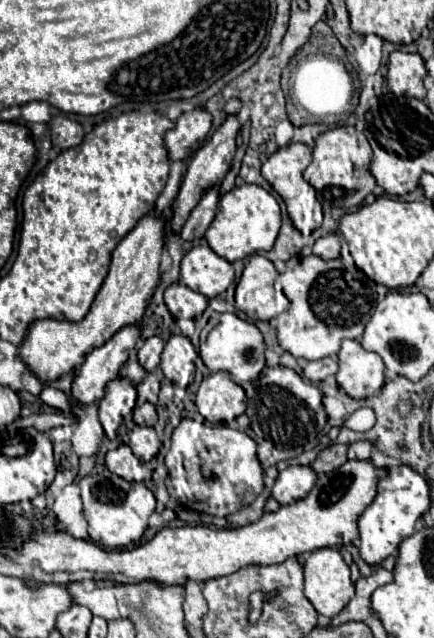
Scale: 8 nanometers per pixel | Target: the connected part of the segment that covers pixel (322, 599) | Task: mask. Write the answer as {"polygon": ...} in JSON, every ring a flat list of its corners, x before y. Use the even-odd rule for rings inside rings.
{"polygon":[[336,548,314,550,304,564,304,594,320,616,332,618,352,600,350,568]]}

